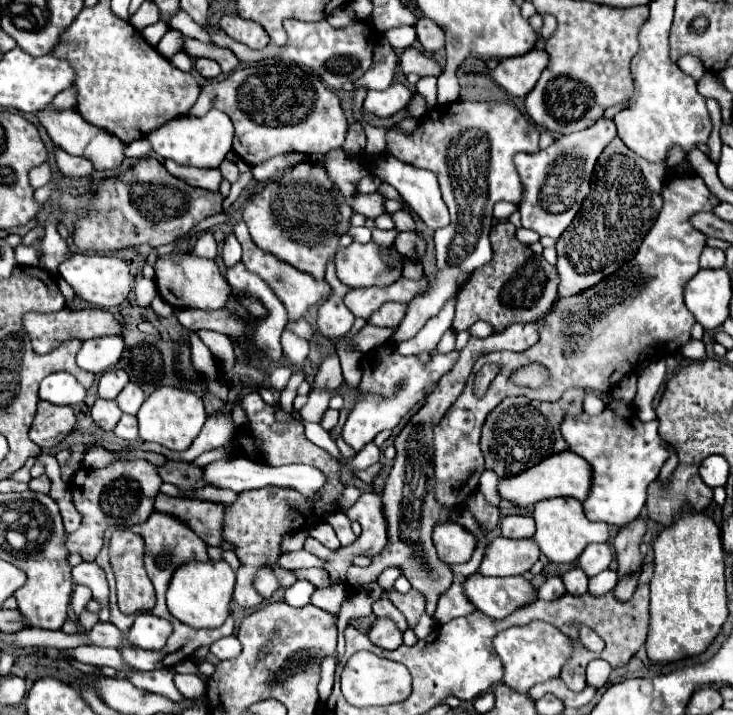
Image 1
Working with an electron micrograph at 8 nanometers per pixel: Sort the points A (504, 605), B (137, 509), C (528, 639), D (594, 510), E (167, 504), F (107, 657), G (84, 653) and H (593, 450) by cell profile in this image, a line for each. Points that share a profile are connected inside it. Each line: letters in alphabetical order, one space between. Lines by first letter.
A
B
C
D H
E
F G

